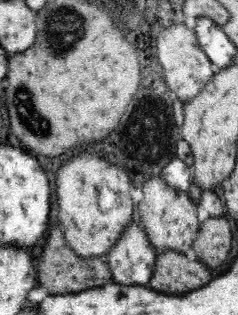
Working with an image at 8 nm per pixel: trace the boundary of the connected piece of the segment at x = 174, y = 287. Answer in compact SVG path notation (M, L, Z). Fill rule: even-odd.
M159 250L148 286L169 294L181 294L206 285L210 273L198 257L190 261L176 250Z

